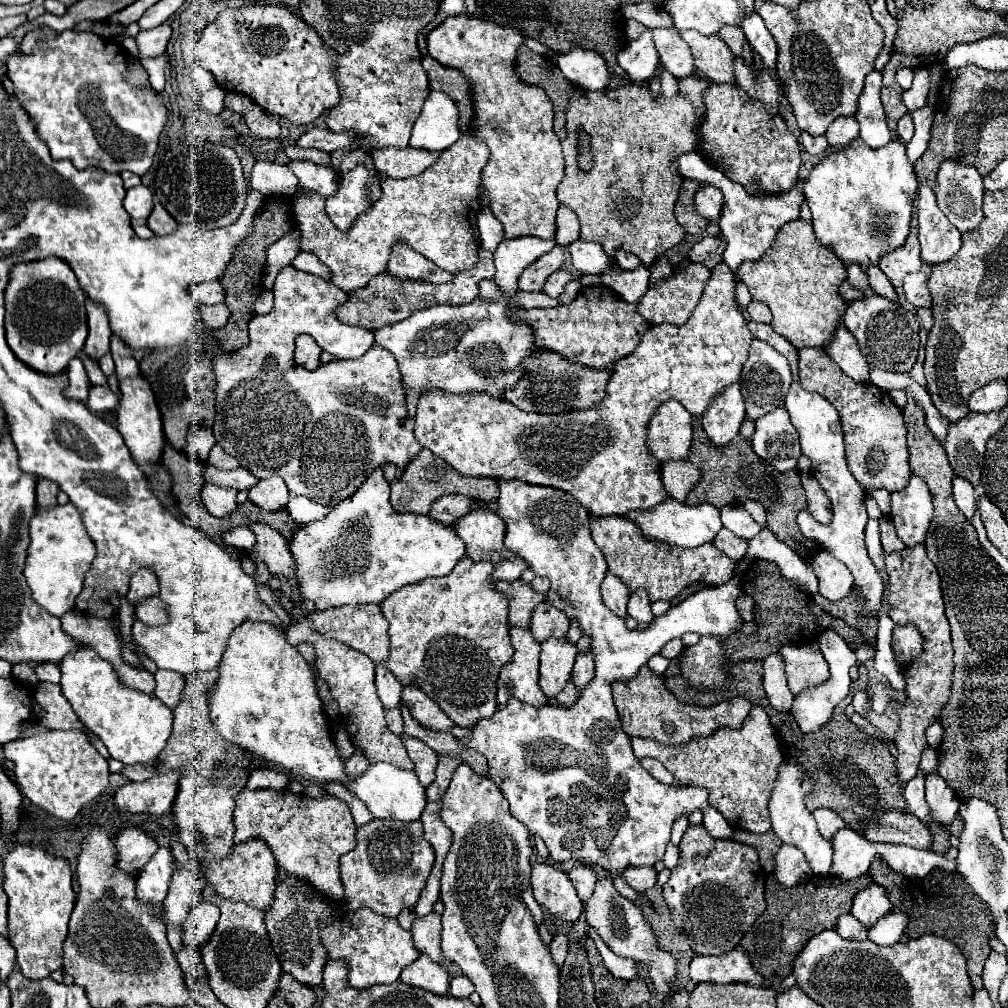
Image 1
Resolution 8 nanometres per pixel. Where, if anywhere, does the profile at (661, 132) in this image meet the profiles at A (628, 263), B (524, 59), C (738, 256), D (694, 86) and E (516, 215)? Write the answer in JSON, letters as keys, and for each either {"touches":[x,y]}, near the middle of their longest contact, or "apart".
{"A":{"touches":[628,251]},"B":{"touches":[566,114]},"C":{"touches":[678,162]},"D":{"touches":[691,105]},"E":{"touches":[563,175]}}

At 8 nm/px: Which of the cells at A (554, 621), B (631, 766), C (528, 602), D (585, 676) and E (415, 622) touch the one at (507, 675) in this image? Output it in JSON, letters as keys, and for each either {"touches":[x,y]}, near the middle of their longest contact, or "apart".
{"A":{"touches":[533,637]},"B":{"touches":[523,702]},"C":{"touches":[519,627]},"D":"apart","E":{"touches":[502,667]}}

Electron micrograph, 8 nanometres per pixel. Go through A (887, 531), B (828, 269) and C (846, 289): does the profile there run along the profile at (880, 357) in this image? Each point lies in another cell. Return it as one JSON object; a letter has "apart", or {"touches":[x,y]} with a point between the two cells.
{"A":"apart","B":{"touches":[844,312]},"C":{"touches":[857,299]}}

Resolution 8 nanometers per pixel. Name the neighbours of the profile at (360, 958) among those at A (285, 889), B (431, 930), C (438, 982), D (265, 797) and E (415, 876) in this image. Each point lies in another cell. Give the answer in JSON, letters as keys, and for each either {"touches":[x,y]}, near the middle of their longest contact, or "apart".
{"A":{"touches":[318,928]},"B":{"touches":[413,942]},"C":{"touches":[408,965]},"D":{"touches":[332,898]},"E":{"touches":[370,909]}}

